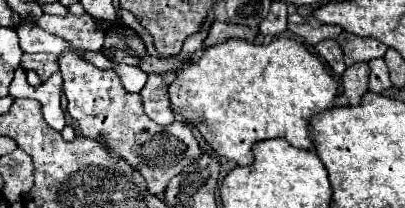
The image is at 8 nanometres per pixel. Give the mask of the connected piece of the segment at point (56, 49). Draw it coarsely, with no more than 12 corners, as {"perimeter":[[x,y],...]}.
{"perimeter":[[34,23],[16,29],[24,53],[60,55],[70,45]]}

